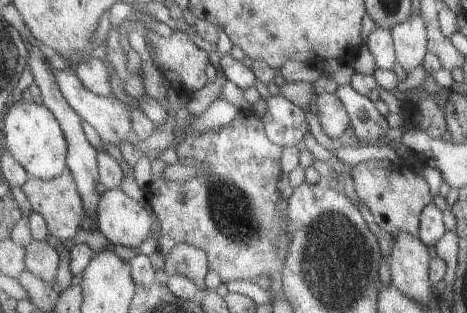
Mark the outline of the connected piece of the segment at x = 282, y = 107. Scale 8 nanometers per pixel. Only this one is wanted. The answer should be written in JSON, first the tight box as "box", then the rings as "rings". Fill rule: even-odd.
{"box":[264,91,308,147],"rings":[[[273,91],[267,99],[264,121],[267,137],[283,147],[295,146],[308,132],[308,120],[302,107]]]}

